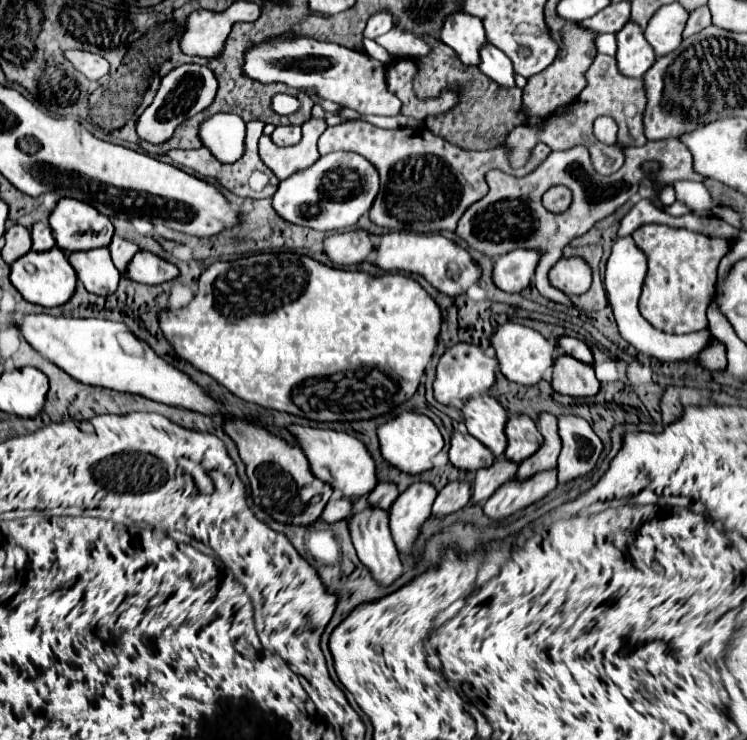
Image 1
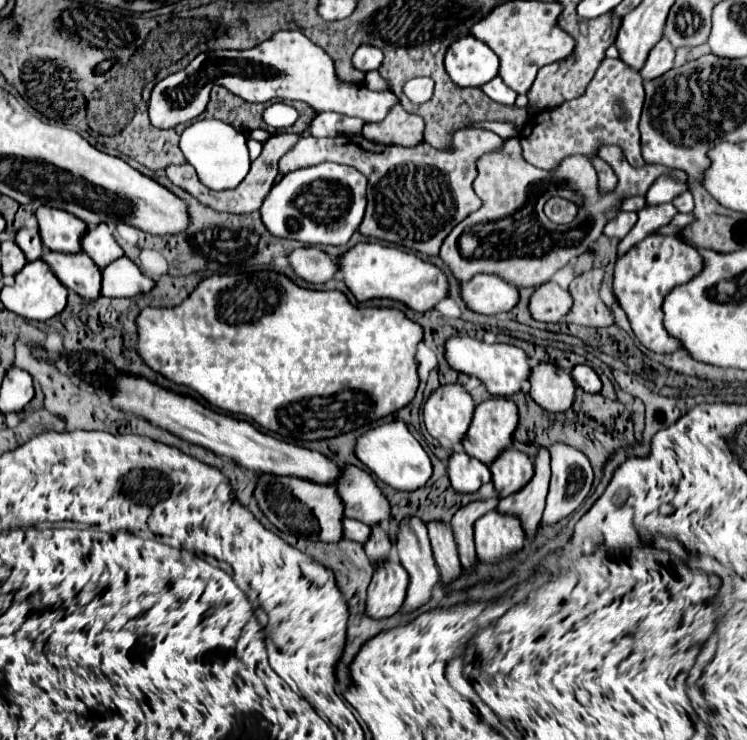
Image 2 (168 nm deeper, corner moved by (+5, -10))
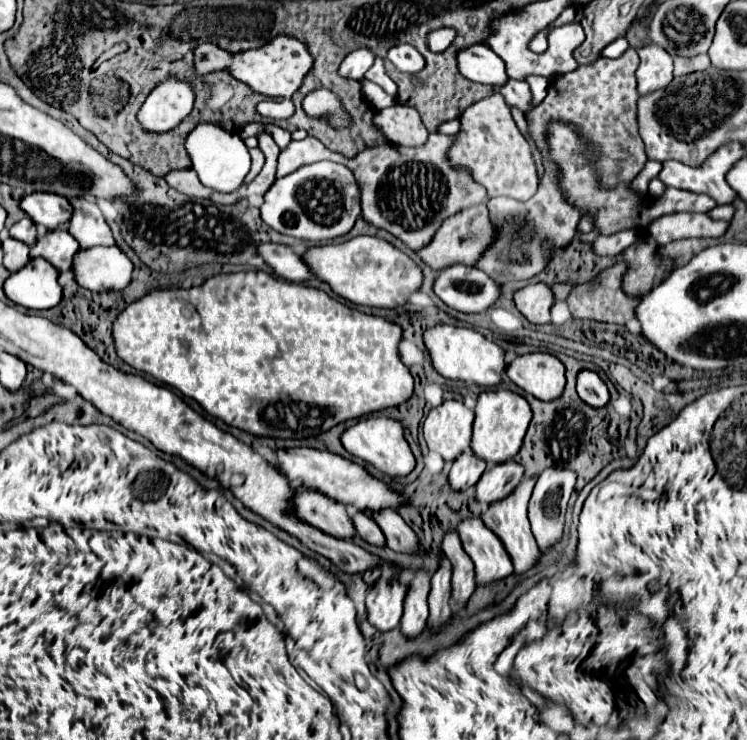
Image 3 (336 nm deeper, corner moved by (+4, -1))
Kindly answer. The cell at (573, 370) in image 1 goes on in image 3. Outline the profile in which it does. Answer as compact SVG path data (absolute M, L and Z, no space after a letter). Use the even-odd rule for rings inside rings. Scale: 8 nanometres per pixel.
M529 353L517 357L513 363L509 363L507 375L515 385L541 401L561 397L567 381L563 363L549 353Z

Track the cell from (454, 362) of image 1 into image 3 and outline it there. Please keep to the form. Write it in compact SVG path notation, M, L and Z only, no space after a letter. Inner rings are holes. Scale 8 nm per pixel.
M443 401L441 407L433 407L423 423L423 435L431 451L437 451L449 465L457 459L457 455L469 451L471 441L471 425L473 425L473 411L465 407L461 401Z

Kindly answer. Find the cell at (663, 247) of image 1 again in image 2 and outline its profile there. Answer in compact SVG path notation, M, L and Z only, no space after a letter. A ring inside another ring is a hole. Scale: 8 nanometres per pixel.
M646 236L640 244L632 246L626 254L618 256L614 270L614 296L626 312L632 330L642 346L652 352L674 352L676 340L664 332L660 304L672 286L686 284L702 268L702 256L690 244L672 236Z

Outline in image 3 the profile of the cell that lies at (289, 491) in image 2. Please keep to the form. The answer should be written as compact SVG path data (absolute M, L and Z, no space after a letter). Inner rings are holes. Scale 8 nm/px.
M307 487L297 489L291 499L291 507L297 519L327 535L333 535L337 539L355 535L355 527L345 511L345 505L329 499L321 491L313 491Z

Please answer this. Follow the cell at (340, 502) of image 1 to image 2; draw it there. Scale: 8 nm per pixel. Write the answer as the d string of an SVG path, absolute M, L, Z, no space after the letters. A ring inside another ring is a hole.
M344 518L344 538L366 544L366 540L370 538L370 528L362 522L352 520L352 518Z

